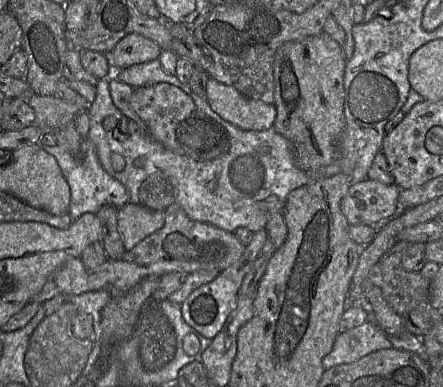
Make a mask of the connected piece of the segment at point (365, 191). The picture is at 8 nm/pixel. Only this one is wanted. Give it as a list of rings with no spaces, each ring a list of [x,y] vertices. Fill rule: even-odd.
[[[371,180],[353,184],[341,201],[341,211],[350,226],[380,227],[396,216],[401,188]]]

